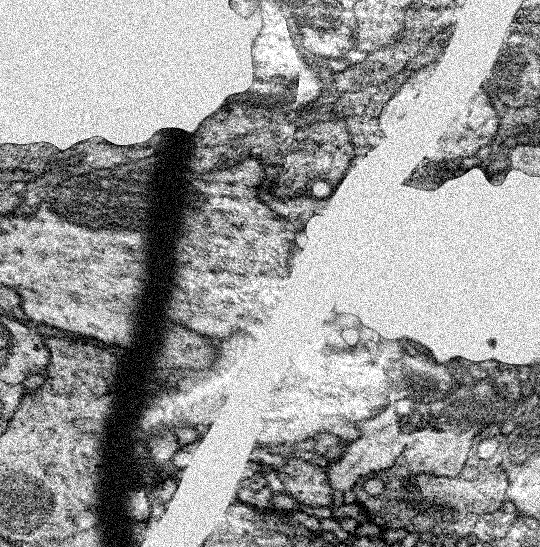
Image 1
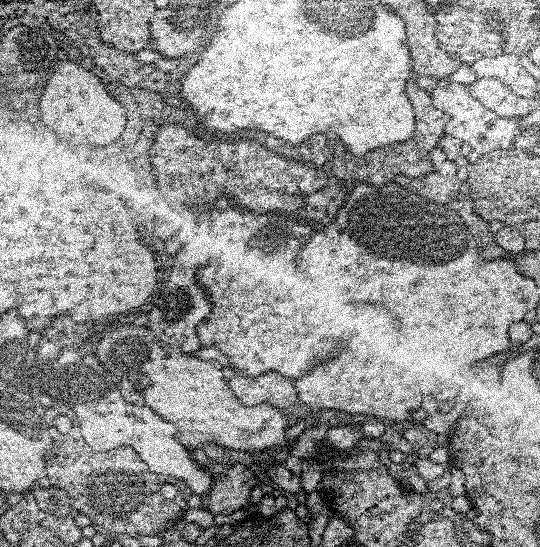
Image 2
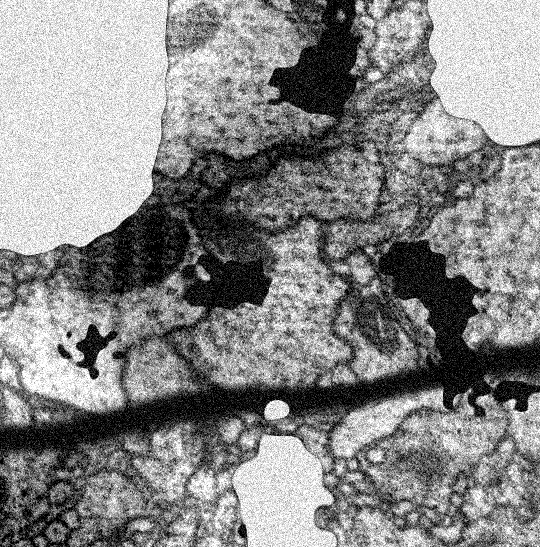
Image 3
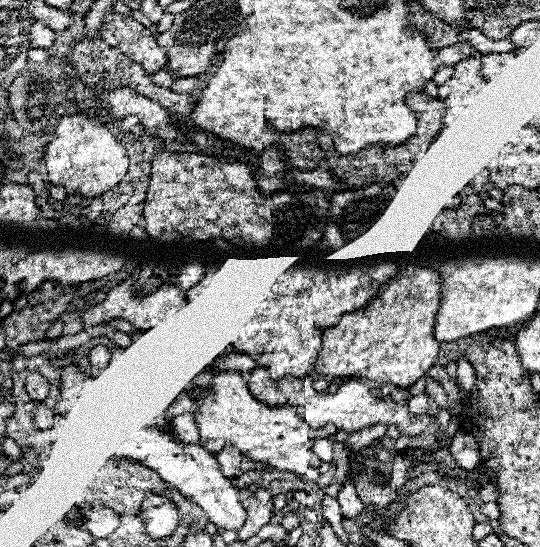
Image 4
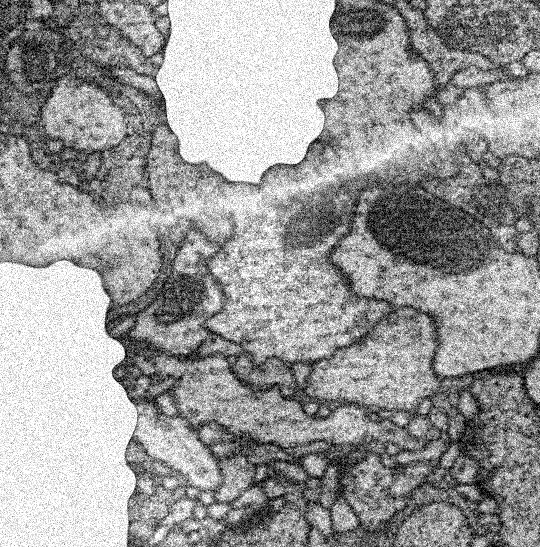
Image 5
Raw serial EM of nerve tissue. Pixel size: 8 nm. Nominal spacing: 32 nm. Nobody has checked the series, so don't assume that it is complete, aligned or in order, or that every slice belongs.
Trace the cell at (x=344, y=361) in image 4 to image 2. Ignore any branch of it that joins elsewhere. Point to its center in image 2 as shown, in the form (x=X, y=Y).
(x=381, y=372)

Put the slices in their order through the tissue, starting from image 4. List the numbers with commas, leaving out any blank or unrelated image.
4, 5, 3, 1, 2

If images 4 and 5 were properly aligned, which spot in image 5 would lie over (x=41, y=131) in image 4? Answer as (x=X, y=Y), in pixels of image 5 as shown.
(x=38, y=91)

